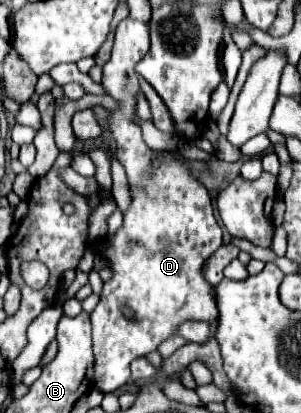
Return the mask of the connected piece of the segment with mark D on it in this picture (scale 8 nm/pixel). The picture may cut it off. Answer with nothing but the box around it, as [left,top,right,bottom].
[91,18,221,392]

